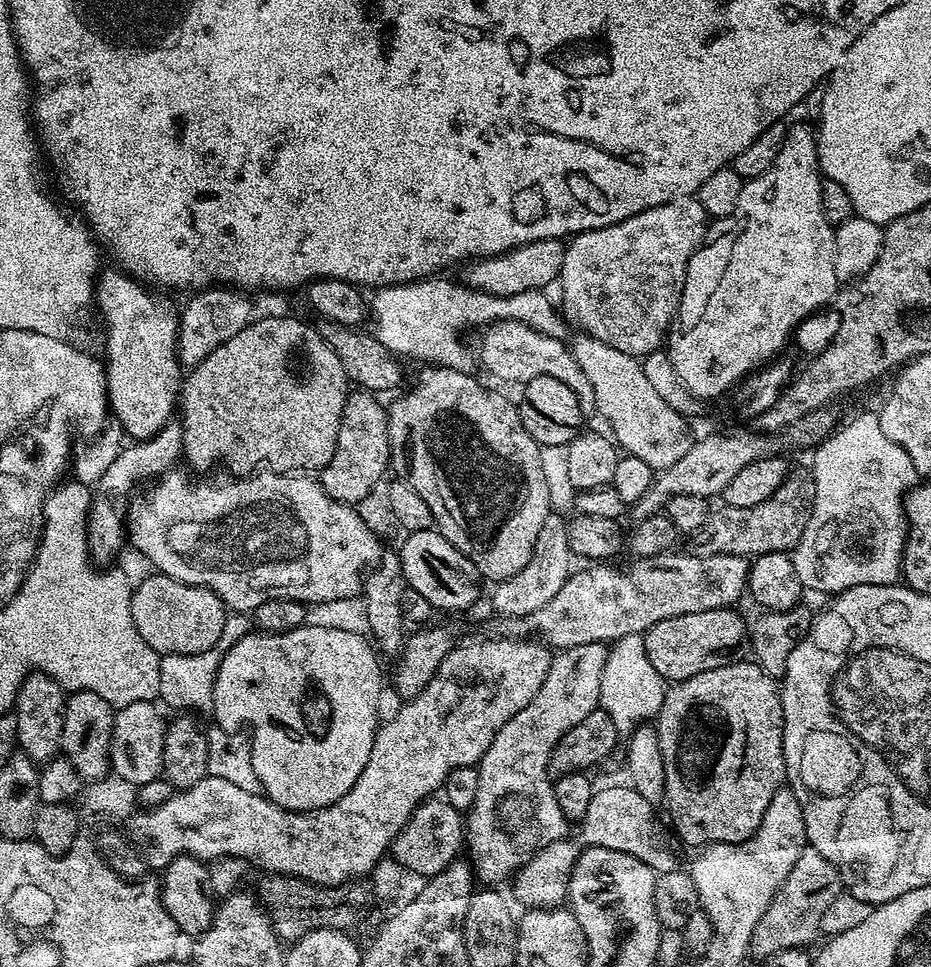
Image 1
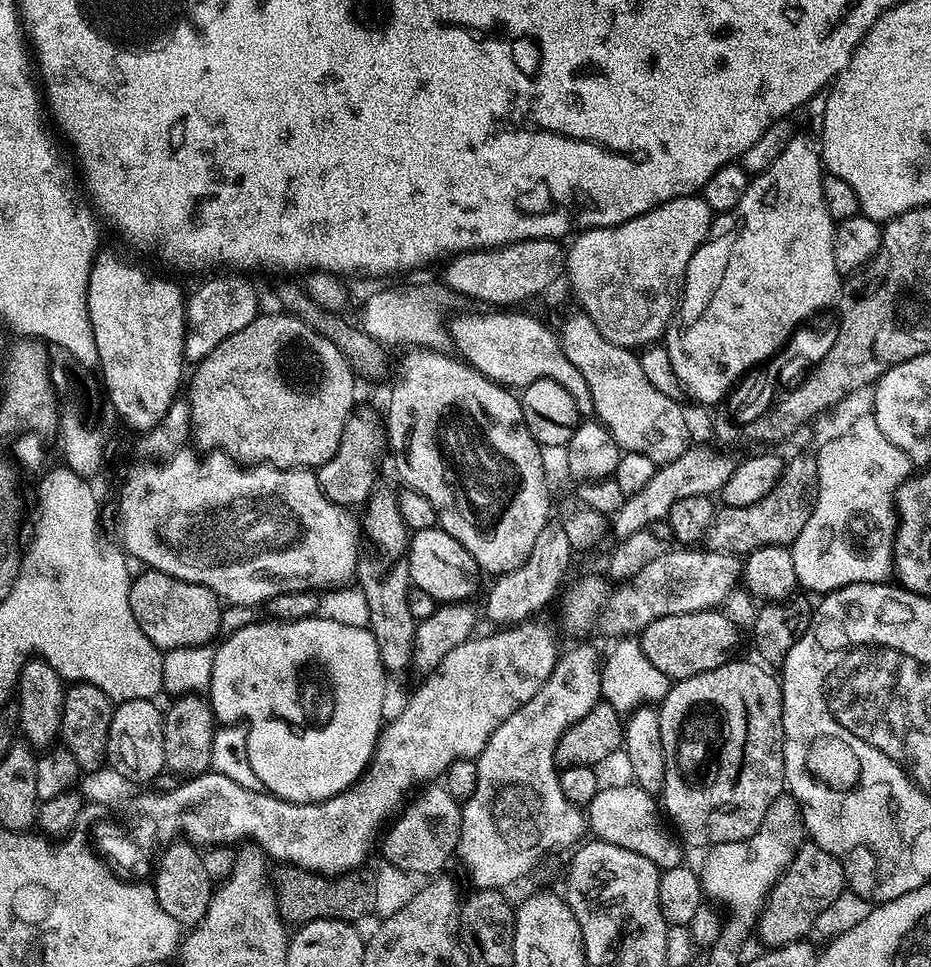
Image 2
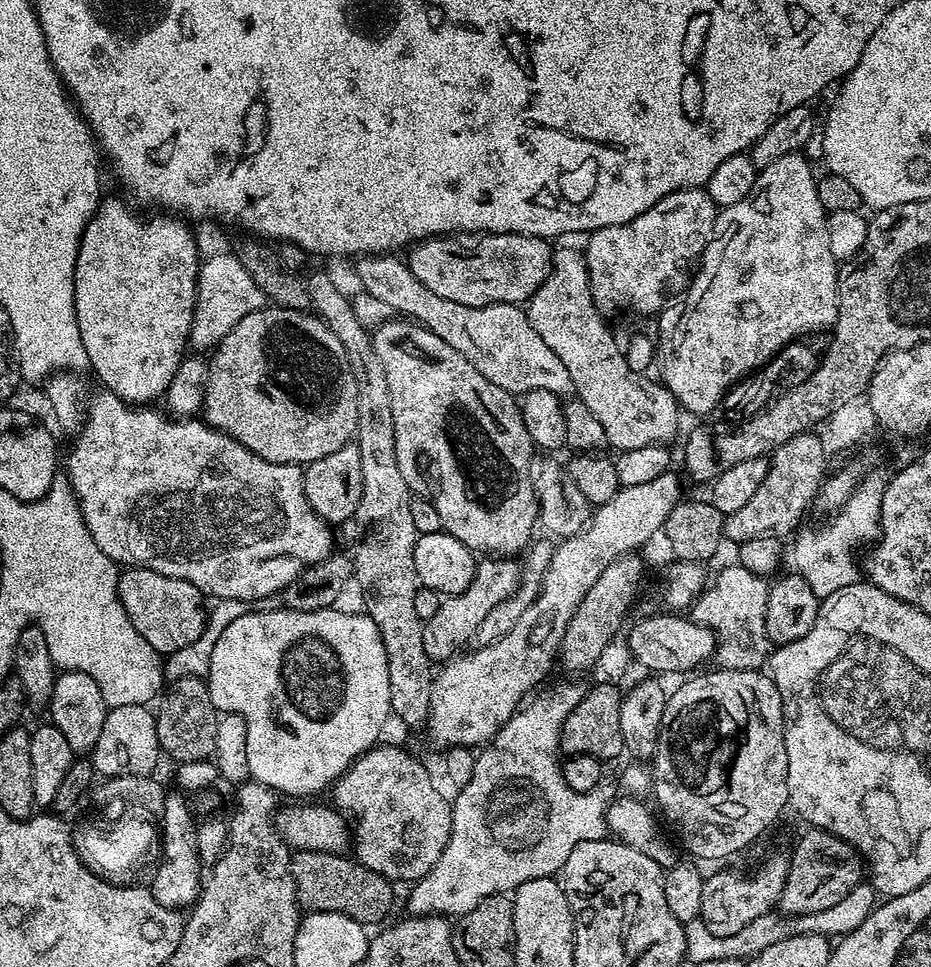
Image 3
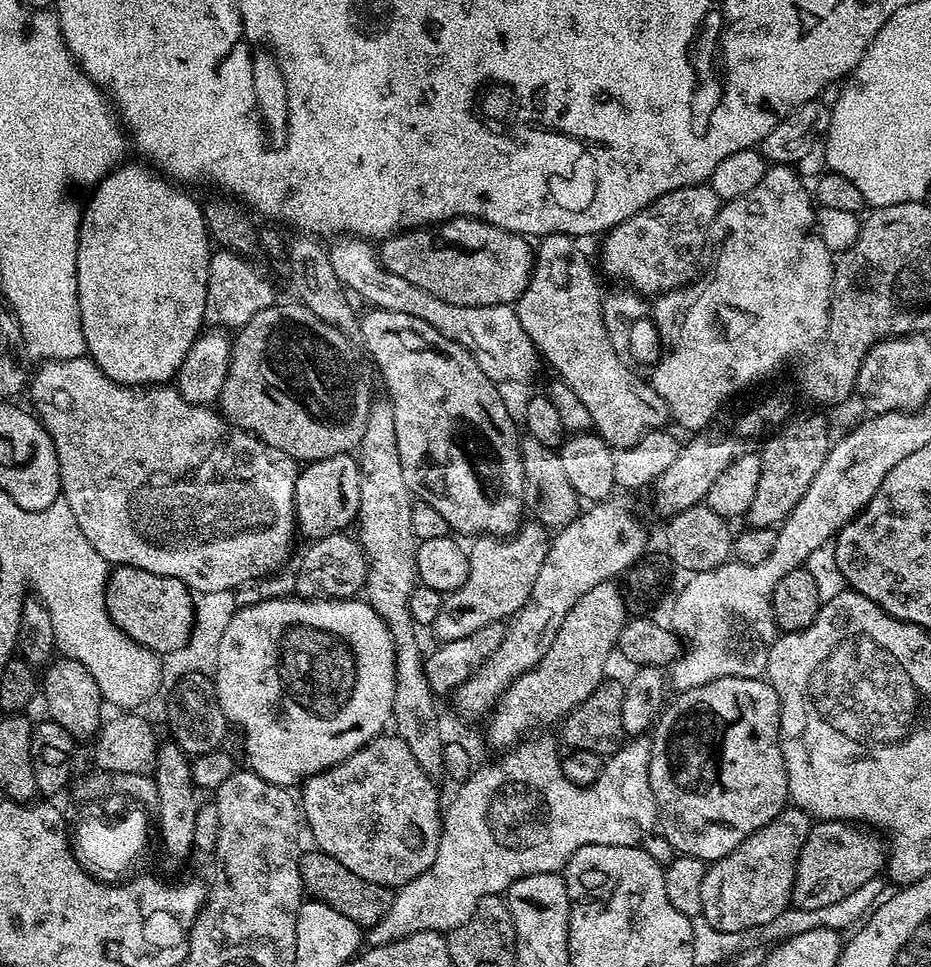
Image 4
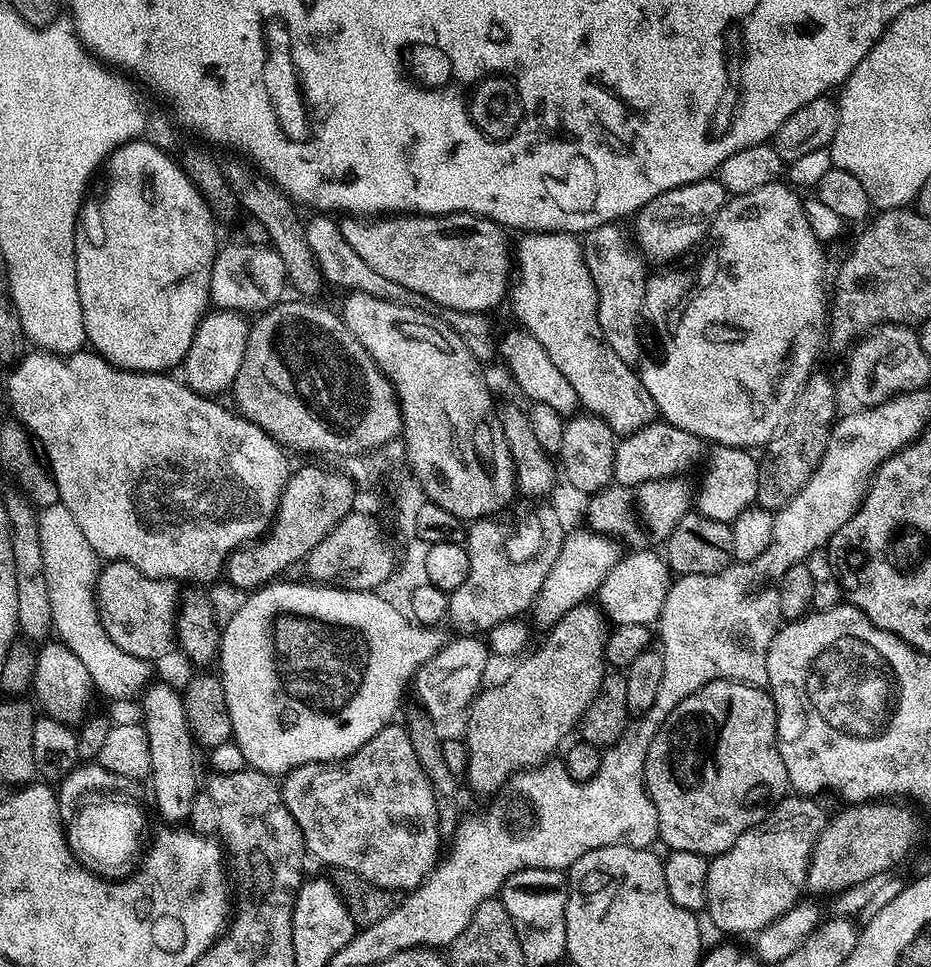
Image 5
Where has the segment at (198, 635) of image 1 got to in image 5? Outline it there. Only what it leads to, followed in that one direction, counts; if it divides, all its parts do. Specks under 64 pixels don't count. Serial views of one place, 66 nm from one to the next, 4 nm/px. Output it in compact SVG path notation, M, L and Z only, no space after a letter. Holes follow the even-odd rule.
M113 560L105 563L96 580L96 609L114 646L122 646L126 654L134 654L149 662L172 650L178 613L176 588L177 581L150 578L130 566L130 562Z

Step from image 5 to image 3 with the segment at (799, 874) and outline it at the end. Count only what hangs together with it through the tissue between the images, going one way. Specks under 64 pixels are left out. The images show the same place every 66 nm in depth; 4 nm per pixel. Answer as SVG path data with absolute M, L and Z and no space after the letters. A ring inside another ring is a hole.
M768 856L753 872L745 876L739 876L736 872L716 872L709 875L702 886L702 910L698 919L705 923L706 929L718 938L726 938L728 935L736 934L742 926L749 925L754 918L759 918L767 912L773 911L780 903L782 886L786 886L786 874L788 873L788 856Z

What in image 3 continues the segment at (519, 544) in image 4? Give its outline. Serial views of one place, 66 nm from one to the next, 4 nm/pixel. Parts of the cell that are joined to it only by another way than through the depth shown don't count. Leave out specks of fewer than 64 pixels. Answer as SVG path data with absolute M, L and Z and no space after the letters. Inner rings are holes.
M512 558L481 559L476 565L476 573L470 586L466 586L462 594L443 597L434 618L424 621L422 646L426 646L428 659L433 662L447 662L453 659L463 649L460 647L475 637L478 626L482 626L482 618L486 618L486 614L490 614L490 610L494 610L498 602L512 595L521 571L521 565Z

